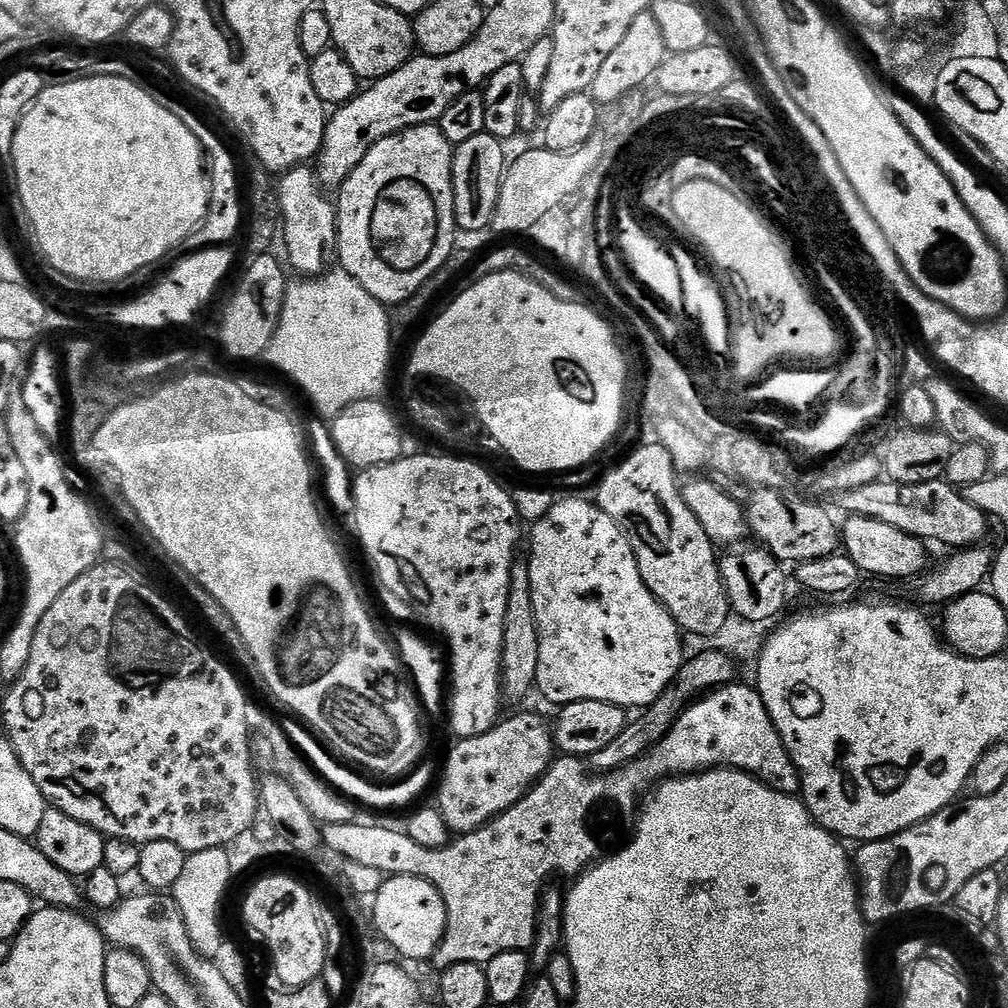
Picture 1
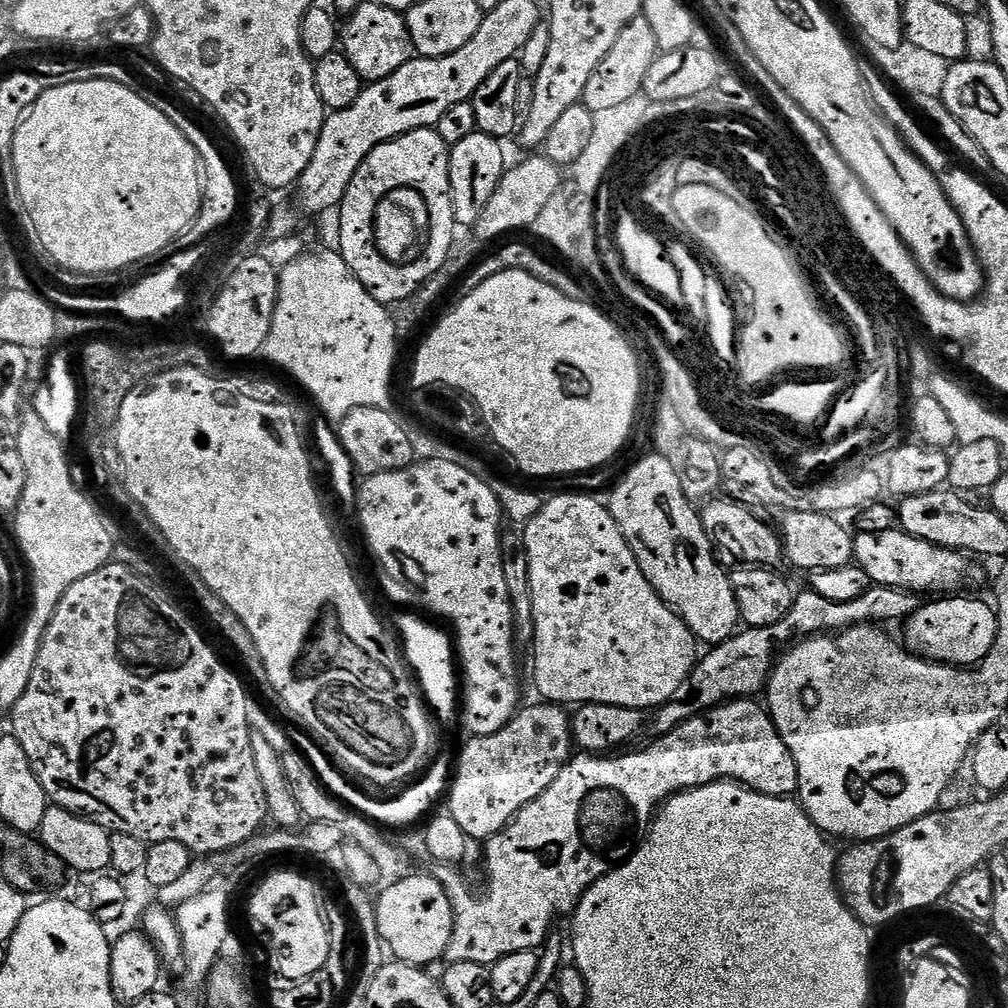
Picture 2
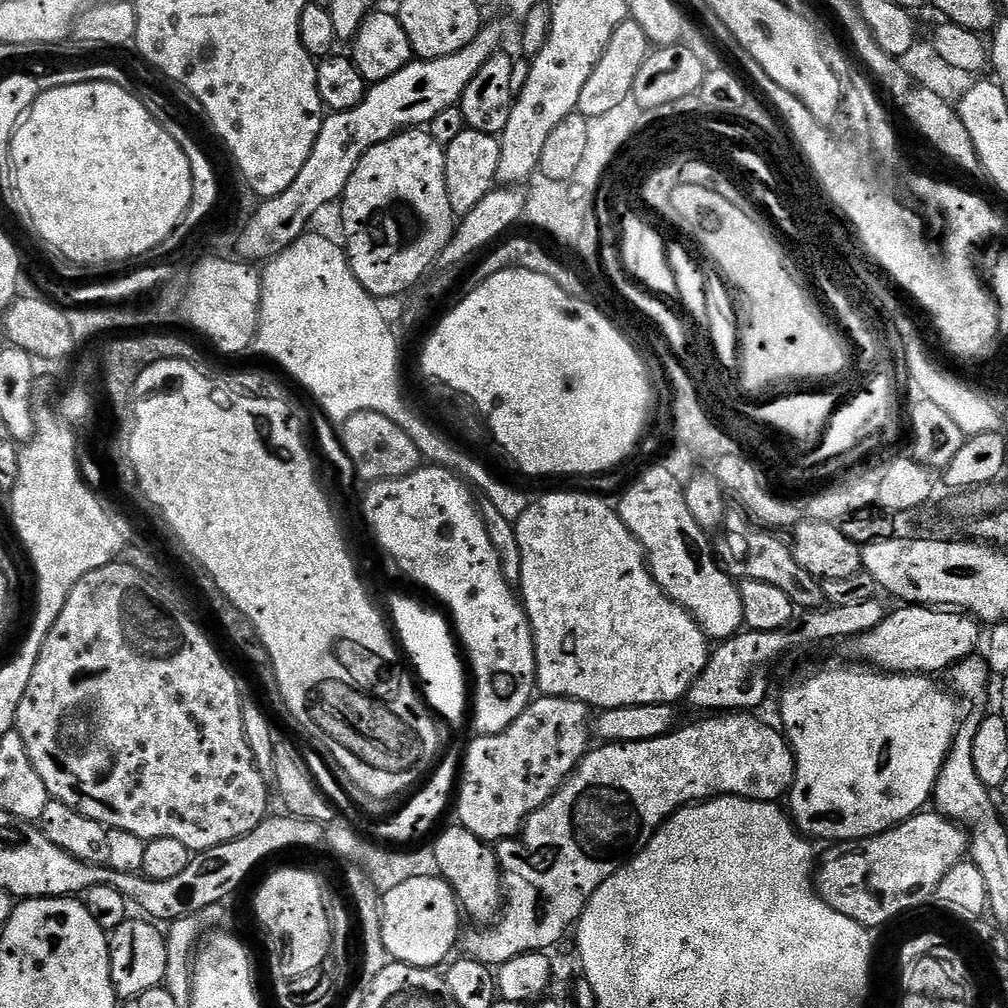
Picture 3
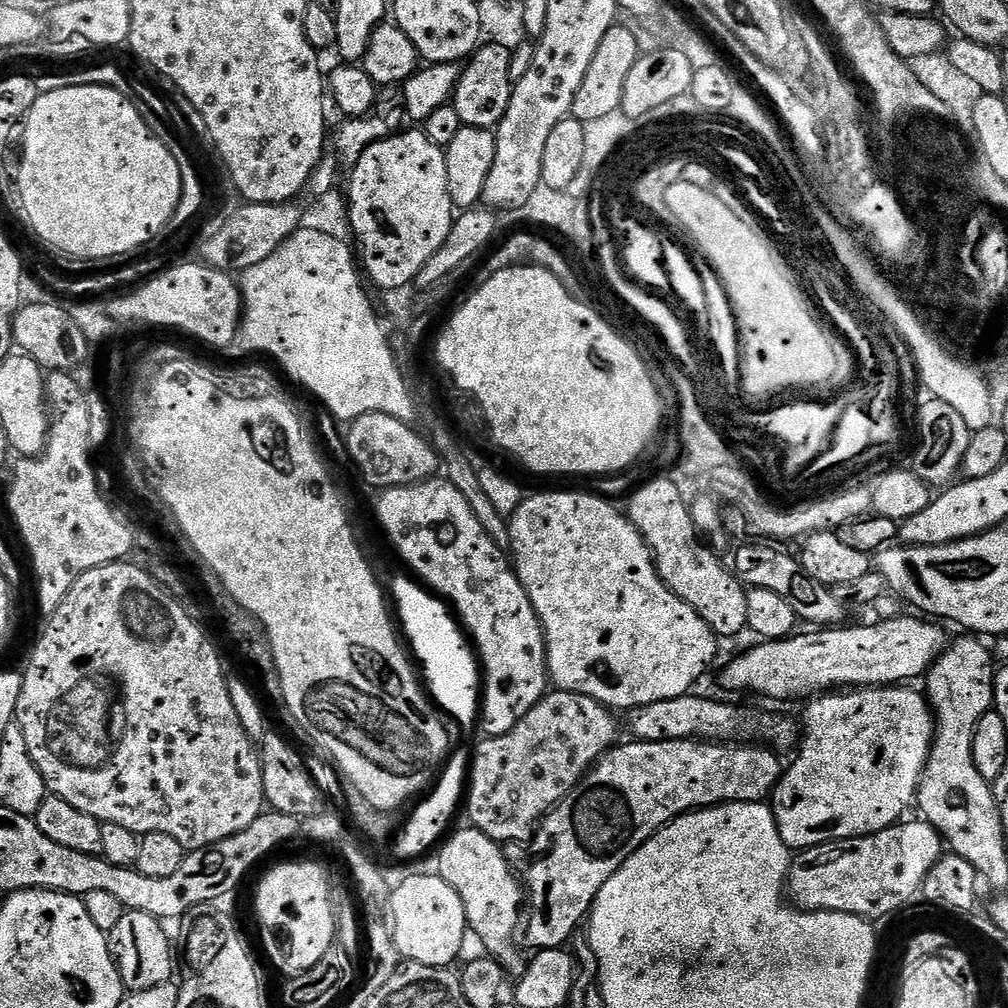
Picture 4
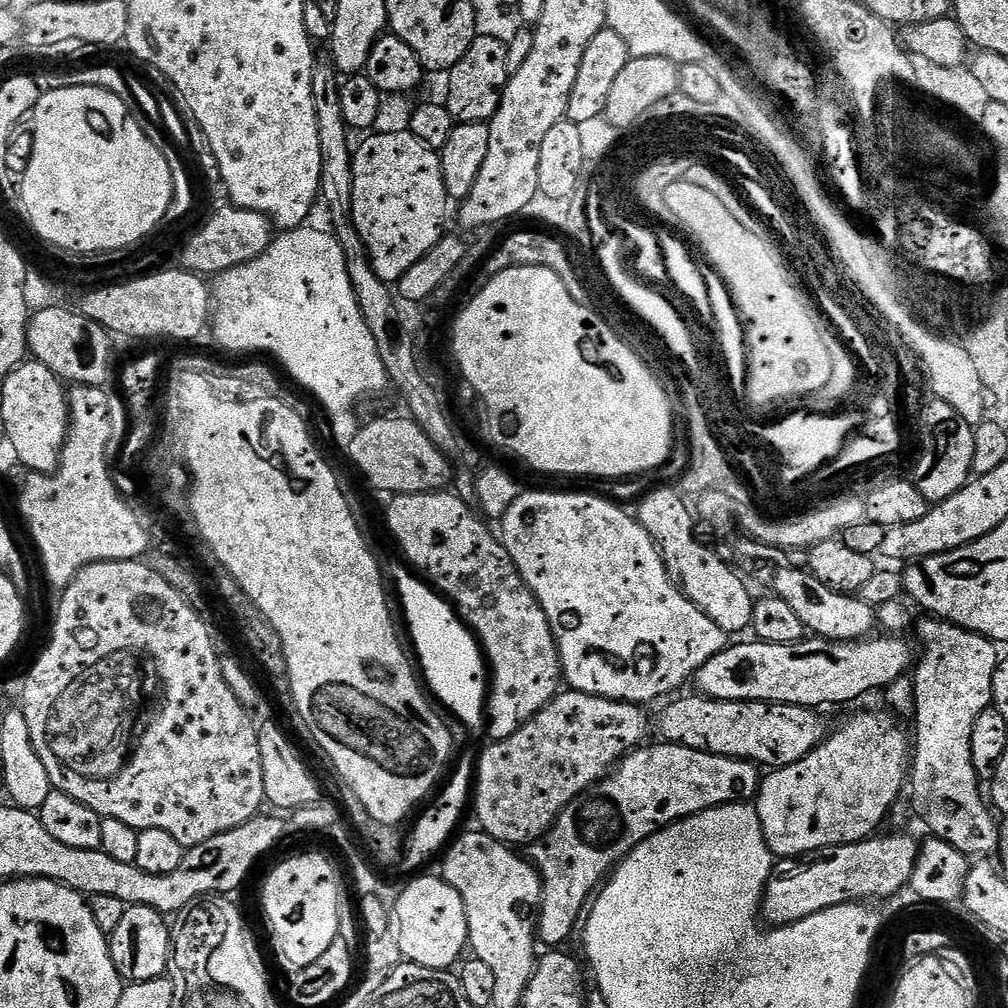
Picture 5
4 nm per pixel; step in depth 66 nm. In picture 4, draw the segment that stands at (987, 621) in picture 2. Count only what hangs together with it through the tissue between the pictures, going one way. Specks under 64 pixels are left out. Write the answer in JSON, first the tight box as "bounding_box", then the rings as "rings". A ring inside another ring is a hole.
{"bounding_box":[720,615,950,700],"rings":[[[919,615],[892,616],[877,624],[856,624],[853,628],[828,626],[823,630],[804,630],[787,640],[769,640],[757,643],[757,648],[736,656],[724,668],[720,684],[728,692],[757,692],[760,696],[773,696],[776,700],[796,700],[799,696],[812,698],[833,690],[857,688],[887,688],[904,686],[925,675],[932,663],[943,654],[950,643],[950,636],[943,632],[939,623]]]}

